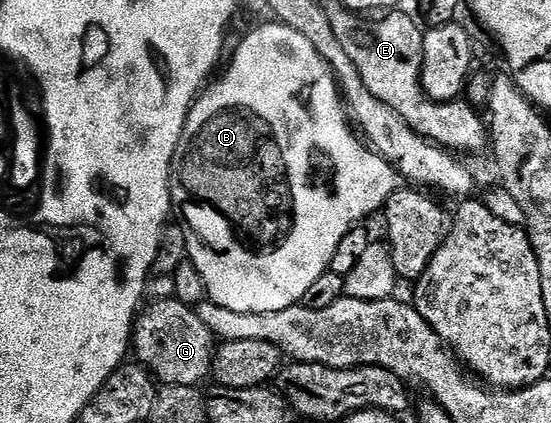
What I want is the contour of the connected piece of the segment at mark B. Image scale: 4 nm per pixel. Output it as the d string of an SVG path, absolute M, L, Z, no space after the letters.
M272 24L261 25L258 29L251 30L249 35L242 39L229 70L221 78L218 76L193 102L183 127L183 135L173 156L173 167L169 178L169 193L173 196L176 212L181 212L181 217L189 228L184 248L187 250L188 260L197 269L205 284L208 300L219 307L228 307L231 311L244 313L283 311L292 305L302 304L307 290L315 284L315 279L329 272L335 247L339 247L343 235L347 235L349 229L361 223L357 221L363 220L372 209L380 210L388 197L405 185L405 180L397 169L359 140L347 116L347 106L339 92L337 79L333 76L328 62L311 45L310 40L287 25Z

